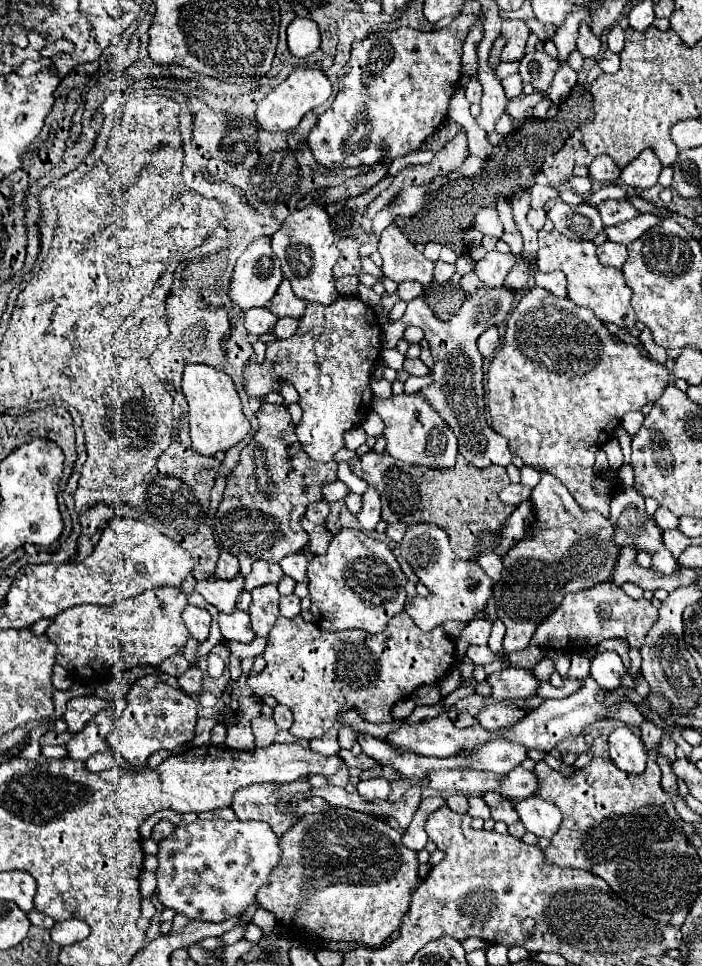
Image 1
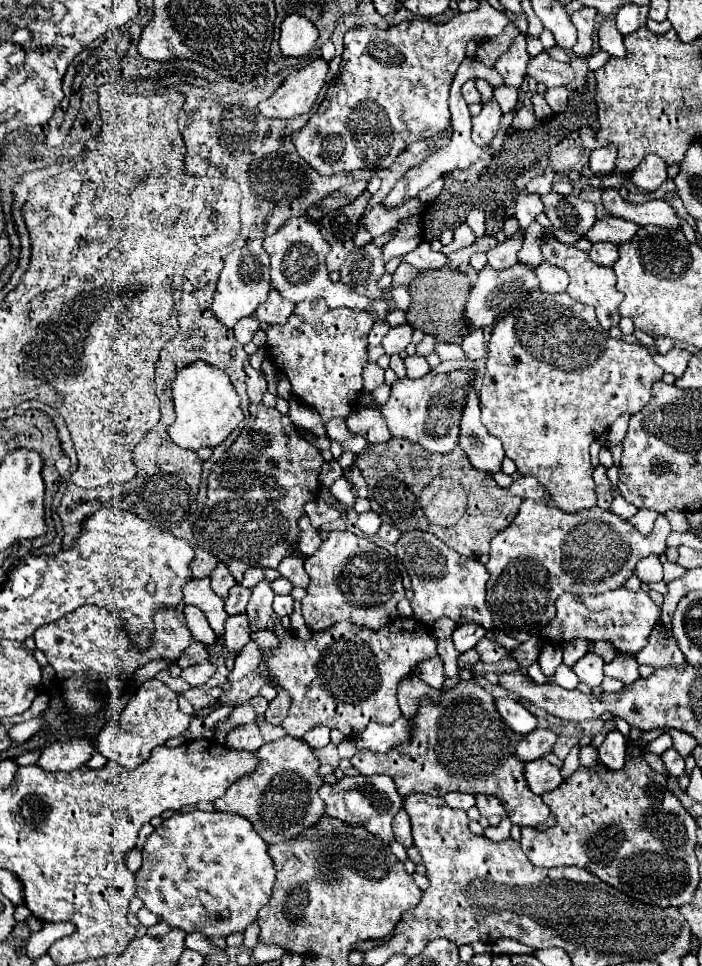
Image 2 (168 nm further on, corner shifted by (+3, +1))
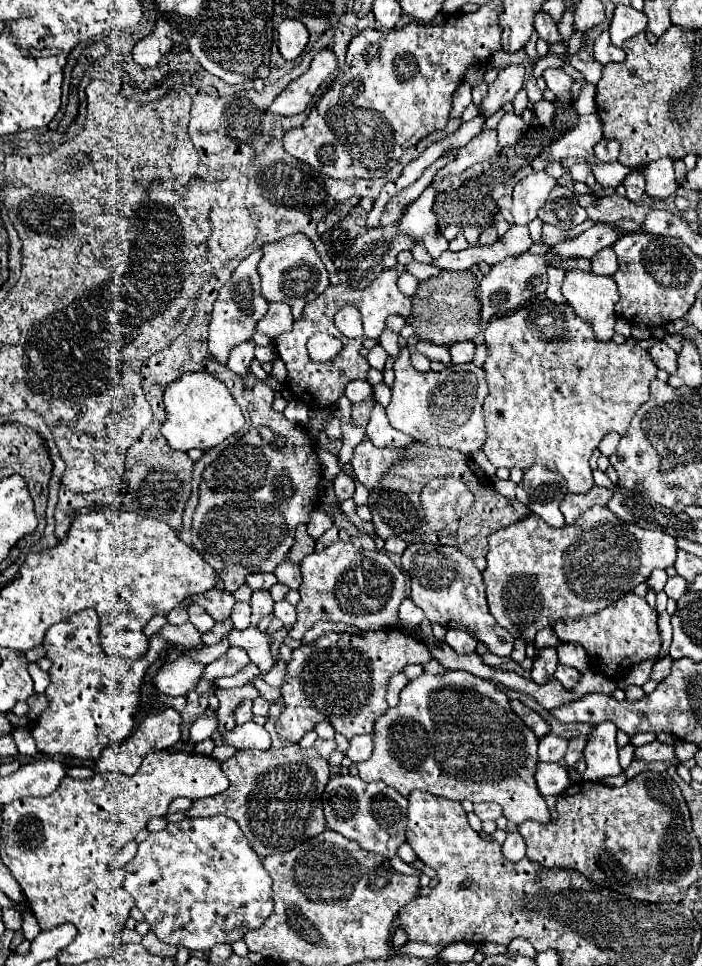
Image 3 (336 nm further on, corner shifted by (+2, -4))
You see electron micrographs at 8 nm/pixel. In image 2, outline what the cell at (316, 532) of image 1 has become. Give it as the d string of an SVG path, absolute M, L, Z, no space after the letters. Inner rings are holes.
M302 516L298 520L298 526L300 526L300 542L298 542L298 550L304 554L304 556L312 556L320 544L322 544L322 538L320 538L320 532L316 528L312 528L308 516Z

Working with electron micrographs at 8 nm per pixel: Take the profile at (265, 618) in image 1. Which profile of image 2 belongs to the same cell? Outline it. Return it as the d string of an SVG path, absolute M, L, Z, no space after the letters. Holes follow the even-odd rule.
M260 582L252 588L252 596L250 596L250 602L246 606L246 616L248 616L252 630L268 628L268 624L274 616L274 610L272 610L274 596L276 594L272 592L268 582Z

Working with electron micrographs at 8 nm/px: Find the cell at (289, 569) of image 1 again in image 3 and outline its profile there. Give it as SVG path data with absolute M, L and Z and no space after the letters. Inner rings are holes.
M283 561L273 571L273 575L279 579L279 583L287 585L289 589L299 589L299 585L301 585L301 569L299 569L299 565L295 565L291 561Z

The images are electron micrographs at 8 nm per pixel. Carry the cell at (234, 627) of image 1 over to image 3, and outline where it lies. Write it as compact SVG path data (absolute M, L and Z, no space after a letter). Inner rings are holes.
M255 625L239 631L233 629L229 633L229 641L233 647L241 647L249 653L251 661L261 669L261 673L267 673L273 667L273 655L271 655L271 641L267 633L261 633Z

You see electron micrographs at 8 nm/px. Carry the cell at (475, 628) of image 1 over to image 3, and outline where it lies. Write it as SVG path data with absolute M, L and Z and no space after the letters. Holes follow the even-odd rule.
M447 629L443 641L445 641L455 653L461 653L461 655L473 653L473 651L475 651L475 645L477 645L477 641L475 641L469 633L459 631L459 629Z

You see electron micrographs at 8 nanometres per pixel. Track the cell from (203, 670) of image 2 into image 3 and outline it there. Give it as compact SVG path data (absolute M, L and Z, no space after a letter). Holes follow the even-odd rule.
M229 647L229 651L223 657L219 657L217 661L213 661L205 667L203 677L215 681L215 679L225 677L225 675L235 675L245 665L249 665L249 655L239 647Z

